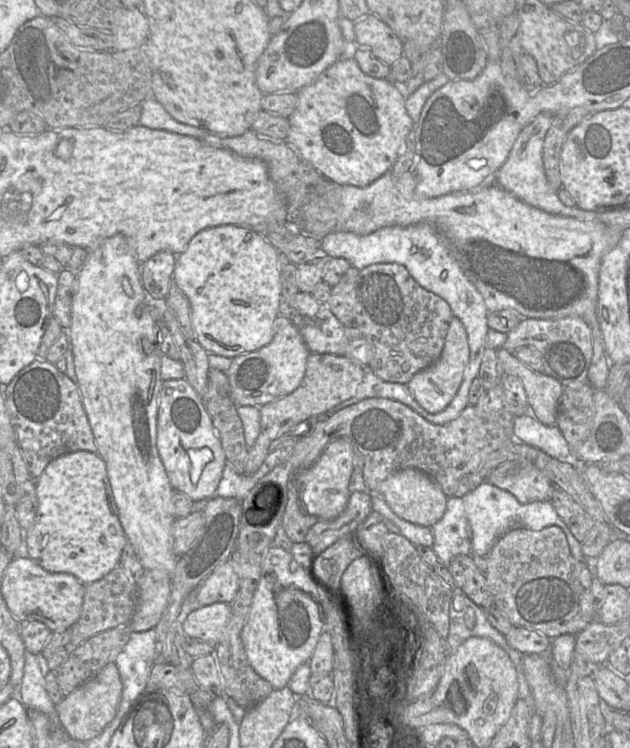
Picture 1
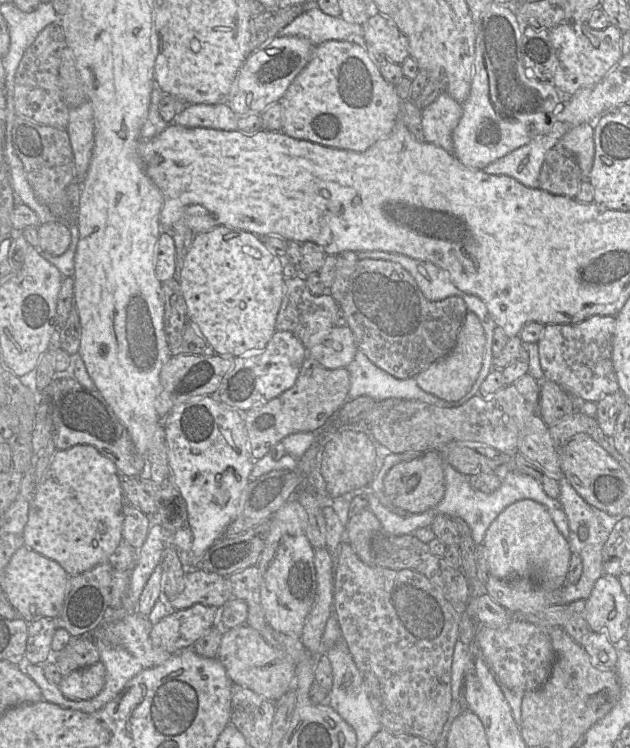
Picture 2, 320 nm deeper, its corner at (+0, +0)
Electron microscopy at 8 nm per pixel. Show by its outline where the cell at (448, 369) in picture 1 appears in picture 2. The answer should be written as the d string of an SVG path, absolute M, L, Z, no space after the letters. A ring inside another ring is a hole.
M467 312L453 350L443 359L420 372L415 380L425 392L442 400L455 402L464 397L475 383L483 362L485 332L479 318L473 312Z

